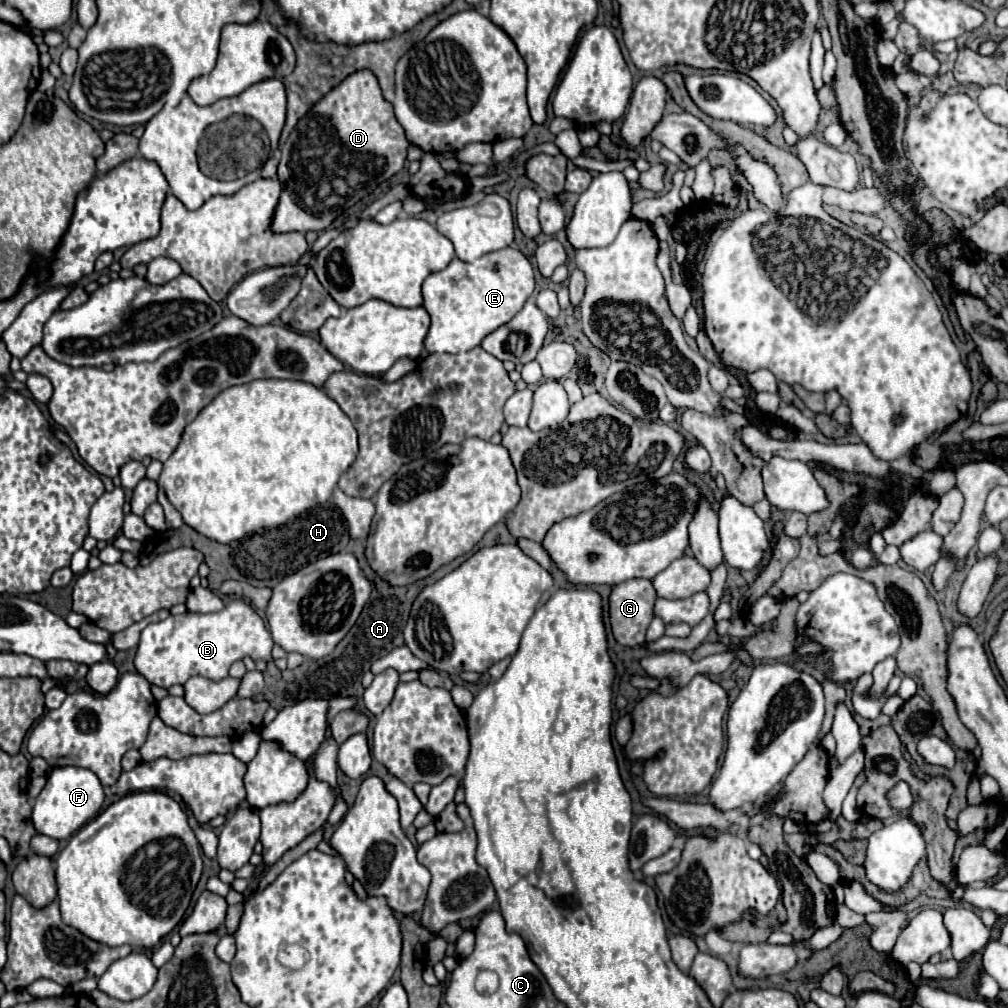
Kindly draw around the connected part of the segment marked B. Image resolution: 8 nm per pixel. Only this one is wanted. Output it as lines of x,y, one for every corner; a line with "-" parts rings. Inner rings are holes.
231,600
221,612
213,614
179,614
169,616
157,624
149,624
141,632
141,642
135,654
135,668
151,684
171,688
185,684
191,676
207,676
221,680
227,676
229,666
235,660
251,656
253,660
271,660
271,634
263,620
245,600

